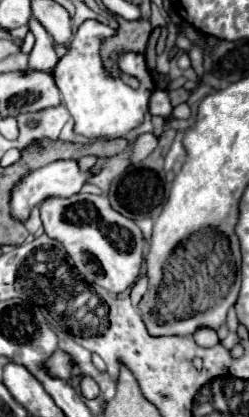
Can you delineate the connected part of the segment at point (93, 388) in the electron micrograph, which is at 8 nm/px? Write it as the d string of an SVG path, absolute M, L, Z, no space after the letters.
M83 377L81 379L81 393L83 393L85 399L95 399L95 397L101 395L99 385L93 379L89 379L89 377Z

